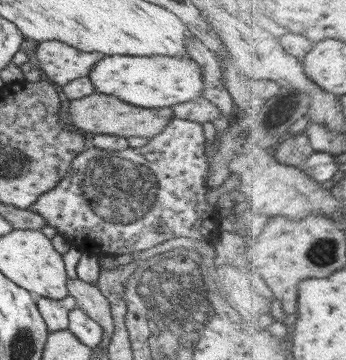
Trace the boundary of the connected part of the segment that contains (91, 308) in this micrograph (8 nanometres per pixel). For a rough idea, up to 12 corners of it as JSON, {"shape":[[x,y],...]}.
{"shape":[[66,277],[76,307],[102,327],[114,333],[108,301],[96,284]]}

